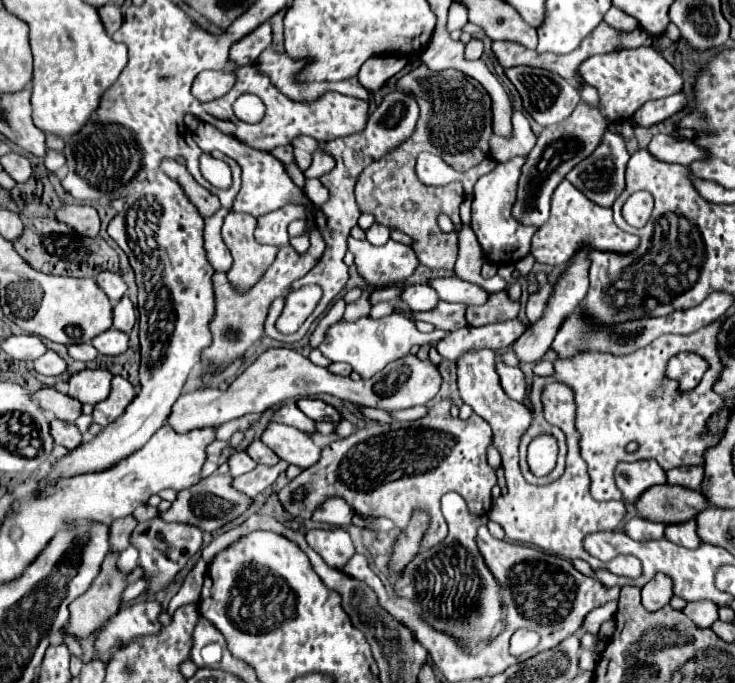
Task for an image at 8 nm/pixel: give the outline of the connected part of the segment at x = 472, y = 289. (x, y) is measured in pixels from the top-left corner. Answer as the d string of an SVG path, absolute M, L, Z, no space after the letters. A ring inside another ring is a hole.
M457 276L453 278L435 278L429 282L431 288L437 290L439 298L445 302L461 302L465 306L481 306L483 302L487 302L489 292L483 290L481 286L475 286L471 282L465 282Z

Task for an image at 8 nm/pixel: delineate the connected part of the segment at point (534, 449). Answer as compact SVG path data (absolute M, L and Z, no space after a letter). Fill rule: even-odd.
M539 434L531 440L527 448L527 462L535 476L547 476L555 468L557 442L551 434Z

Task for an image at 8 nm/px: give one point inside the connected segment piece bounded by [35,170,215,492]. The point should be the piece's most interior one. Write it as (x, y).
(160, 230)

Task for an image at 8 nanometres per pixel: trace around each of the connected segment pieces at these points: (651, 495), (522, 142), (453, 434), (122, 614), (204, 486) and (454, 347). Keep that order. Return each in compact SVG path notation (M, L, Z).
M661 484L647 488L633 506L641 518L651 522L679 524L693 520L695 514L707 506L707 500L697 490Z
M515 110L513 112L513 130L511 136L493 134L489 140L489 156L495 162L505 162L513 156L527 156L535 146L535 134L529 126L529 120Z
M441 400L439 404L433 404L429 412L413 422L395 422L395 424L373 424L369 428L361 428L353 432L347 438L337 438L329 446L323 448L319 462L315 466L309 466L303 470L297 478L293 478L287 486L283 486L277 496L281 506L299 520L309 520L313 510L327 498L327 496L343 496L355 512L367 514L367 516L385 516L393 520L393 524L403 530L411 518L413 508L425 508L431 514L429 530L423 538L423 548L433 548L447 536L447 522L441 514L439 500L445 492L457 492L467 502L467 508L473 514L485 514L491 508L491 488L497 482L495 470L487 464L487 448L491 446L491 428L489 424L477 416L471 414L471 418L461 420L453 418L449 414L451 400Z
M137 602L137 604L123 606L97 636L95 650L107 654L117 646L127 644L133 636L159 632L161 624L157 616L161 610L163 608L157 602Z
M211 474L203 480L199 480L195 486L191 486L191 490L179 490L175 502L163 514L163 520L165 522L185 522L185 524L199 526L203 532L215 532L215 530L223 528L225 524L233 522L241 512L247 510L249 504L251 504L251 500L247 496L243 496L231 488L231 474L223 474L223 476Z
M509 320L501 324L487 324L479 328L461 328L457 332L447 334L439 344L437 350L443 358L457 360L467 350L479 350L479 348L491 348L491 350L503 350L511 346L521 334L525 326L519 320Z

